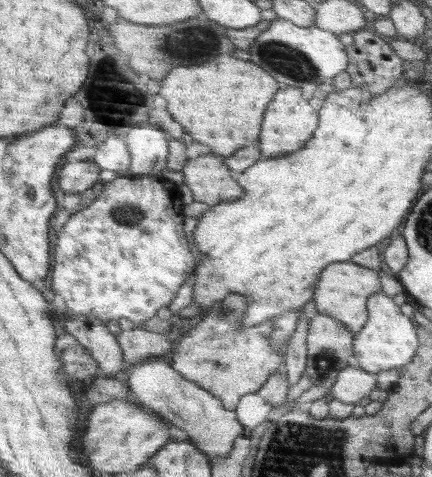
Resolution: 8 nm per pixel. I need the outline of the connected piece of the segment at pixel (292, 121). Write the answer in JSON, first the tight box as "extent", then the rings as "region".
{"extent":[260,86,319,158],"region":[[[280,86],[279,92],[276,93],[276,102],[268,106],[268,118],[264,118],[263,122],[264,134],[260,134],[260,150],[263,158],[276,158],[276,156],[284,156],[284,153],[304,149],[307,141],[319,128],[316,110],[302,98],[300,88],[292,88],[292,86],[288,88]]]}

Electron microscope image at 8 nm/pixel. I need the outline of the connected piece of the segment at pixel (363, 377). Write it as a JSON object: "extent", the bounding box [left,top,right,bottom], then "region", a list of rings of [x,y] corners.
{"extent":[329,362,377,405],"region":[[[353,362],[338,372],[329,390],[330,399],[357,405],[362,399],[368,398],[372,390],[377,390],[376,377]]]}

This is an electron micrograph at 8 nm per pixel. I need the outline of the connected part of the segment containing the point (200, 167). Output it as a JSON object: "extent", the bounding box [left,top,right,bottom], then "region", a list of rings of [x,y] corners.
{"extent":[184,152,244,205],"region":[[[210,152],[196,157],[186,165],[184,174],[198,202],[219,205],[244,196],[244,186],[236,181],[238,174],[228,167],[225,156]]]}

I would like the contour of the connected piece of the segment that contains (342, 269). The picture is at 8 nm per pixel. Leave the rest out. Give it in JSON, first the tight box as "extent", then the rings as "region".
{"extent":[314,261,380,335],"region":[[[351,261],[333,263],[321,274],[316,286],[314,302],[318,313],[326,313],[334,320],[342,322],[353,334],[357,335],[367,325],[367,303],[373,295],[380,293],[380,274],[366,266]]]}

